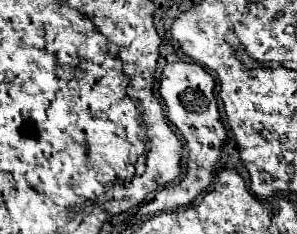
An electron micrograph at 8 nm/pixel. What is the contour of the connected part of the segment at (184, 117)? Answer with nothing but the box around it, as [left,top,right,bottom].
[160,61,228,201]

